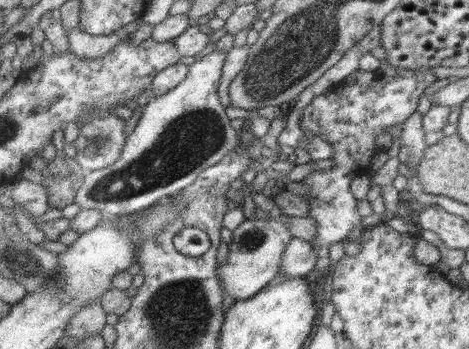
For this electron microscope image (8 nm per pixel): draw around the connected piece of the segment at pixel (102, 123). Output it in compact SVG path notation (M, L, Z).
M118 116L89 118L72 143L76 149L75 161L85 171L110 166L122 155L126 136L125 121Z

